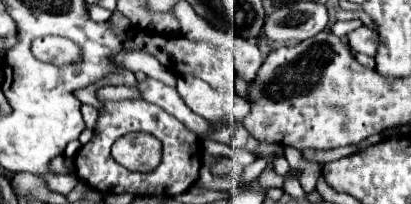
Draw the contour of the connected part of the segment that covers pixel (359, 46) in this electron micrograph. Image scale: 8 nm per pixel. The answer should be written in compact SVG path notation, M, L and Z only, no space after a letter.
M360 26L356 30L352 30L348 36L348 44L354 52L362 52L362 54L376 54L376 32L368 26Z

